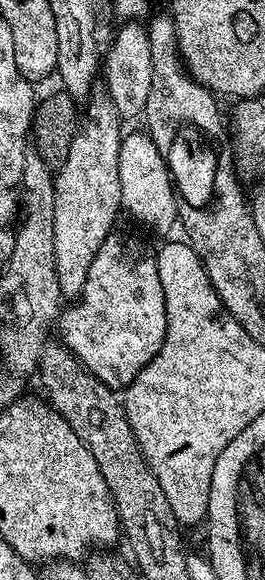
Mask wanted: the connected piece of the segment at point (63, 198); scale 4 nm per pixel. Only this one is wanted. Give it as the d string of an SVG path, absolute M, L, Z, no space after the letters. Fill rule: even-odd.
M106 97L97 98L85 110L86 121L76 133L69 156L65 156L65 164L55 174L53 252L59 293L64 299L69 298L67 300L79 298L94 256L102 242L113 233L114 226L111 225L121 214L121 183L118 179L121 115ZM87 118L91 122L87 122Z

